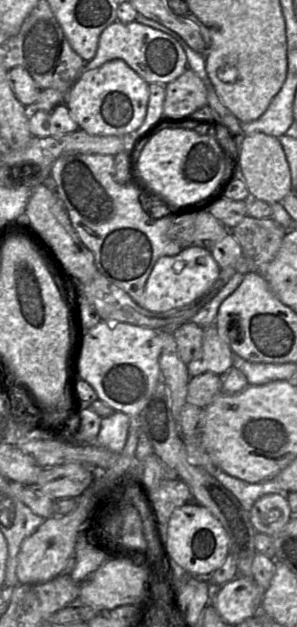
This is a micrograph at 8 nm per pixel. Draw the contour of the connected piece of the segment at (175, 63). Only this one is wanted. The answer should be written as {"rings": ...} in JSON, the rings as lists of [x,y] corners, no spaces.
{"rings":[[[115,21],[106,27],[99,36],[95,56],[85,63],[83,71],[96,69],[114,59],[123,60],[148,84],[167,85],[187,68],[186,54],[174,38],[136,21],[129,23]]]}

